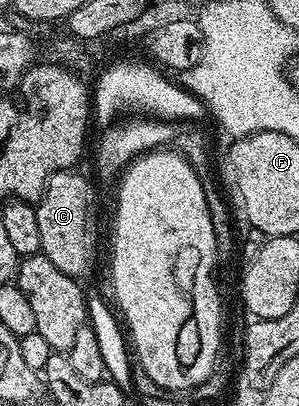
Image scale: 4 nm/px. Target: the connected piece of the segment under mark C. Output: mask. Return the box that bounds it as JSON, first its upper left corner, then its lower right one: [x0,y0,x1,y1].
[35,169,96,280]

